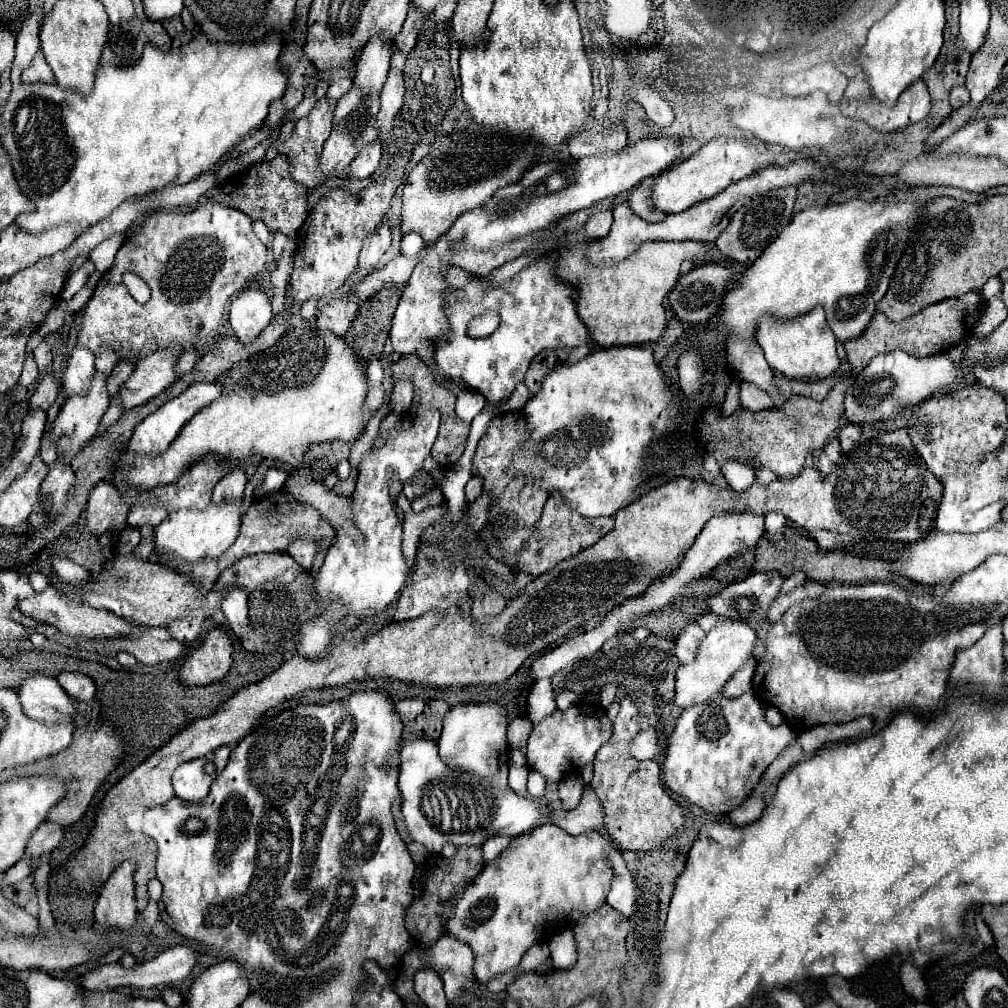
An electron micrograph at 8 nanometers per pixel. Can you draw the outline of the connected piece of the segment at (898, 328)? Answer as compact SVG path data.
M970 290L962 298L946 298L936 304L930 304L922 312L918 312L912 318L906 318L898 324L890 322L882 312L876 312L872 316L870 324L866 326L866 330L862 332L862 338L844 342L844 348L848 352L848 362L858 372L862 372L862 368L870 362L870 358L874 358L876 354L892 352L892 350L904 350L916 358L946 352L950 348L958 346L960 342L964 342L972 334L978 318L984 314L984 310L986 310L986 302L982 298L982 290Z

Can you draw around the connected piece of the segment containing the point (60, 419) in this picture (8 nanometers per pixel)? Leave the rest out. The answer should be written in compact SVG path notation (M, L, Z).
M96 372L94 374L94 382L90 386L90 394L68 398L64 402L64 406L60 408L60 412L56 414L54 422L48 428L48 436L50 436L50 442L56 446L58 452L78 452L96 434L100 418L106 412L108 402L110 402L110 394L106 390L106 380L108 380L106 374L98 374Z

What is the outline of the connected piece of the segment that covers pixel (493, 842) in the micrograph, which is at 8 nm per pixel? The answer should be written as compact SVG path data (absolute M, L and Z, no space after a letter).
M494 836L494 838L490 838L482 846L482 858L484 858L484 862L492 862L510 844L510 840L512 838L508 838L508 836Z

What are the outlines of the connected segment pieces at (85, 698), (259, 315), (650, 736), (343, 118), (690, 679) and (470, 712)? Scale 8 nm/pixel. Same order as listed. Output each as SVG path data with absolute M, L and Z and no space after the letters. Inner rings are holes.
M62 672L58 674L58 684L66 690L66 694L70 694L74 700L80 700L80 702L90 702L94 698L94 692L96 692L96 686L94 682L84 676L84 674L78 674L78 672Z
M244 290L230 304L230 326L236 338L244 344L250 344L270 320L270 300L262 290Z
M654 728L644 730L638 734L638 738L634 738L634 746L632 746L634 758L648 760L648 758L654 758L658 752L660 752L660 746L658 746L658 736Z
M352 86L352 90L338 100L334 110L334 126L330 138L324 142L324 150L320 156L320 170L328 174L326 182L338 178L338 170L350 166L350 162L358 156L358 152L378 138L378 130L374 130L376 114L378 114L378 94L362 98L362 94L358 94L358 86Z
M724 620L716 628L712 628L704 642L698 648L698 656L692 664L682 664L676 672L676 706L690 708L694 704L702 704L714 694L720 694L724 684L732 678L732 674L752 656L756 644L756 632L744 622Z
M460 704L454 706L450 710L450 714L446 714L446 722L444 722L444 730L442 736L438 738L438 754L440 758L454 768L466 770L466 772L474 772L482 778L488 778L488 782L498 788L498 790L508 790L508 742L506 742L506 712L502 706L498 704Z

